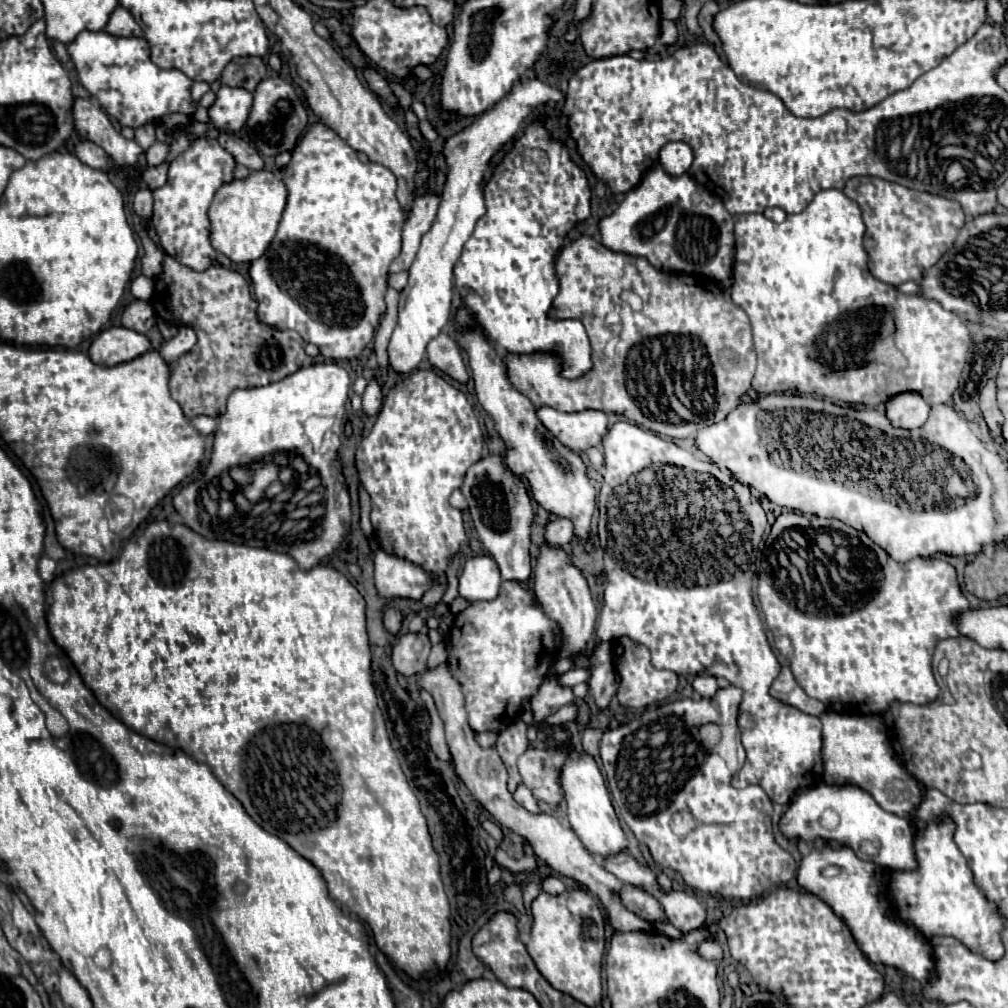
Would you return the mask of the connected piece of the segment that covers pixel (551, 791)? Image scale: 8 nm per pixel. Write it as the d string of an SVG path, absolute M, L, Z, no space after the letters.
M527 748L527 752L517 762L523 784L531 788L537 800L547 804L561 804L559 788L559 766L555 766L551 754L543 748Z

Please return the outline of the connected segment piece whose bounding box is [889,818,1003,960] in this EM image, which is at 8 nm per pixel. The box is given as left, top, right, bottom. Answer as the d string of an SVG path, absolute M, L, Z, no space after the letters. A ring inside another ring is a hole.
M951 818L931 822L925 834L917 834L915 840L919 868L911 872L891 872L889 890L897 894L897 916L903 922L913 924L925 938L955 936L969 950L981 952L989 960L997 960L1003 956L1003 944L999 940L1003 916L997 906L977 890L969 866L953 842L953 830Z

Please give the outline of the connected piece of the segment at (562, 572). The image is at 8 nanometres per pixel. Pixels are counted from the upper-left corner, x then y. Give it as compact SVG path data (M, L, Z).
M543 542L539 546L537 564L533 568L533 590L537 596L537 602L545 610L549 618L553 618L565 638L565 646L561 656L563 658L575 658L585 654L587 646L591 644L595 636L595 620L597 620L597 606L591 598L591 590L587 586L587 580L583 572L569 560L569 552L561 546L551 546Z

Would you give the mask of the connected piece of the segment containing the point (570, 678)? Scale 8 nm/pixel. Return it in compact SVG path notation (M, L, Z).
M579 666L579 668L573 668L573 670L565 672L563 676L559 676L559 684L561 686L575 686L579 682L587 682L589 676L591 676L591 670L585 666Z

